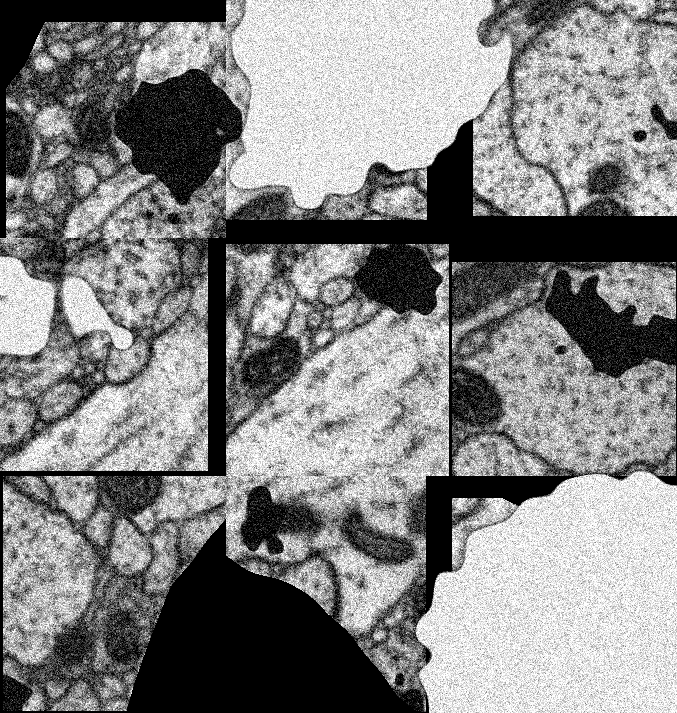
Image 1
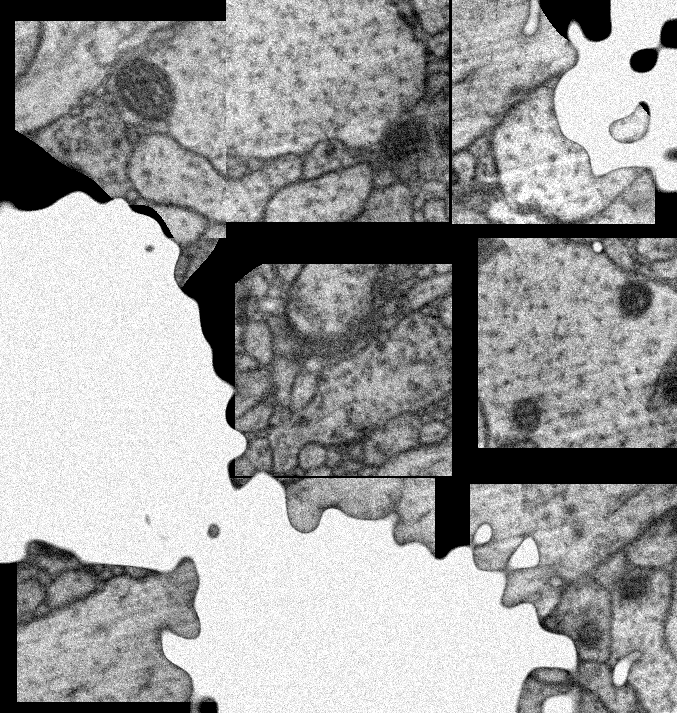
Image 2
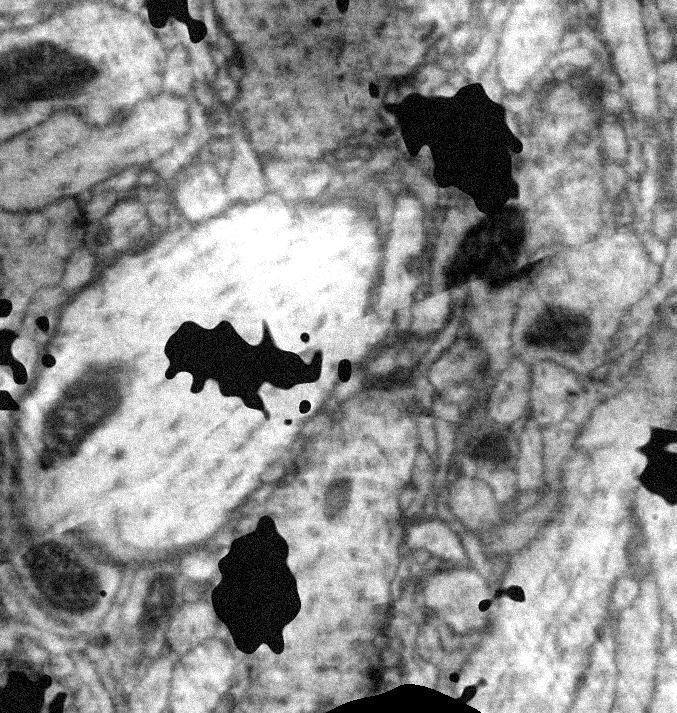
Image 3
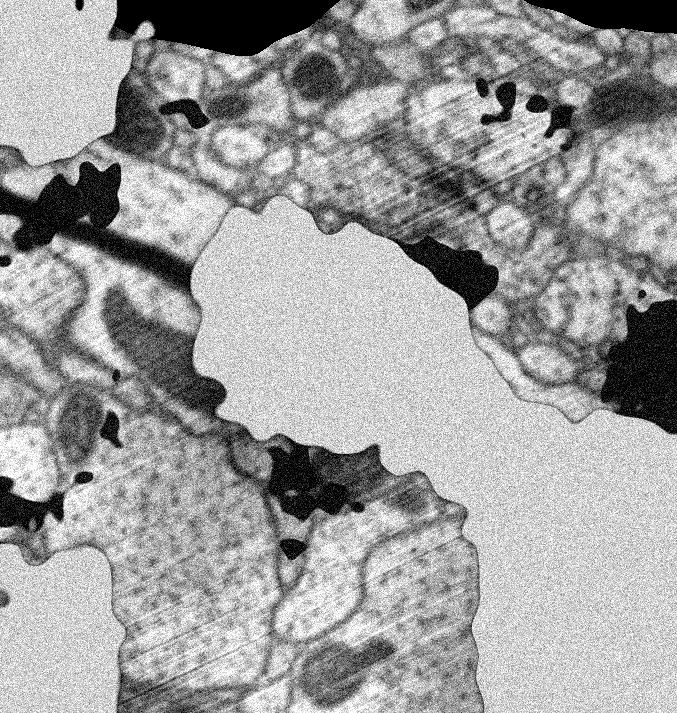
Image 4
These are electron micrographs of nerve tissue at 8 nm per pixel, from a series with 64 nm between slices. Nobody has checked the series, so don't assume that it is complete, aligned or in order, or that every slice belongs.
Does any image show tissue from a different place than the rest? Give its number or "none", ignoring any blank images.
3

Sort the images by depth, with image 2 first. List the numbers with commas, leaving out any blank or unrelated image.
2, 1, 4

